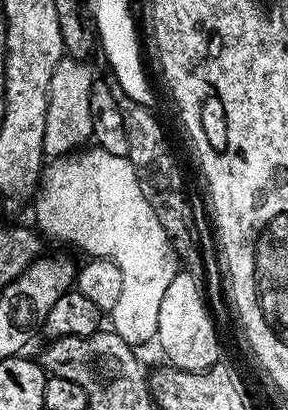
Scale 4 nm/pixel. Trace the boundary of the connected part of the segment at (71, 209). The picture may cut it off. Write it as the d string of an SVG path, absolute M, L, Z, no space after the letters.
M86 147L65 157L53 158L42 170L33 201L33 224L47 238L50 236L58 241L75 241L84 252L90 253L86 255L91 258L107 257L116 263L116 267L120 267L120 299L108 313L108 321L114 324L111 325L112 332L120 335L124 343L135 347L141 347L145 341L153 342L158 336L160 302L164 299L164 291L168 291L168 283L172 283L180 271L180 262L170 244L166 228L160 219L156 219L156 211L152 211L148 199L144 199L144 191L140 191L138 176L129 157L112 155L97 147Z

